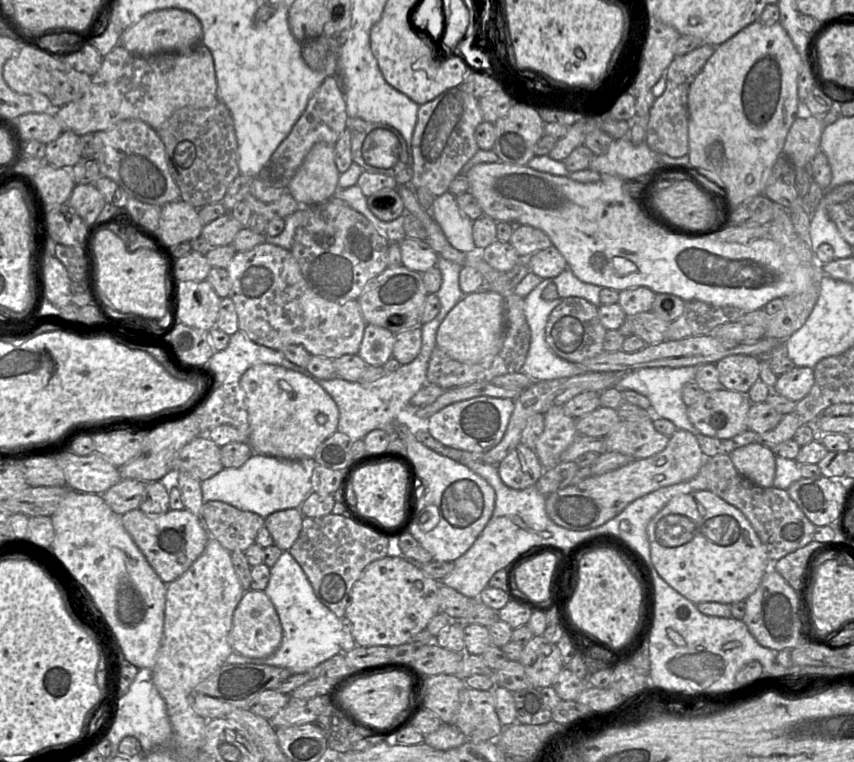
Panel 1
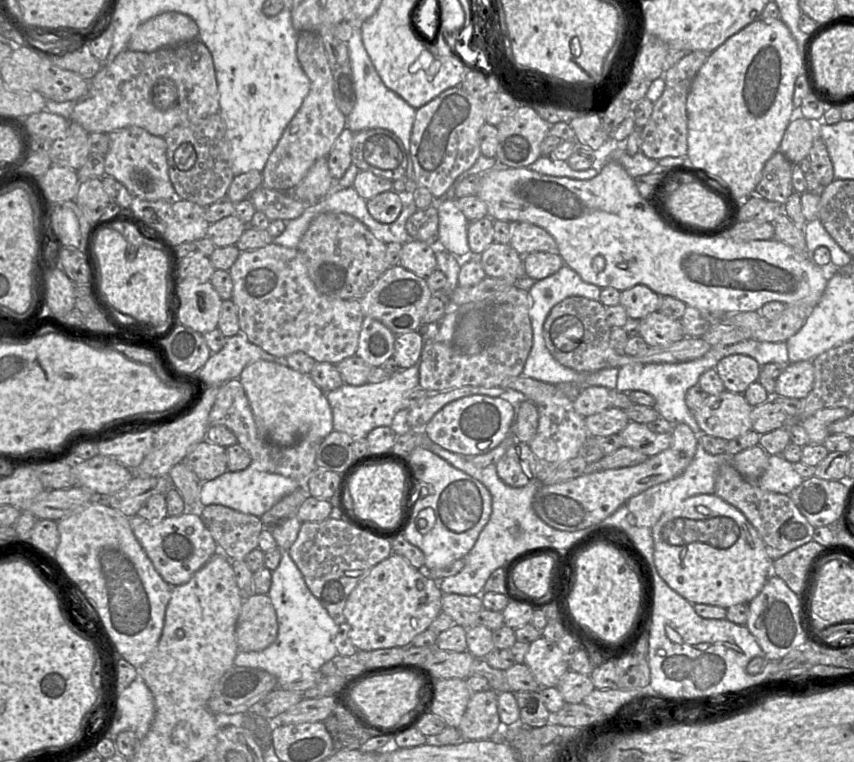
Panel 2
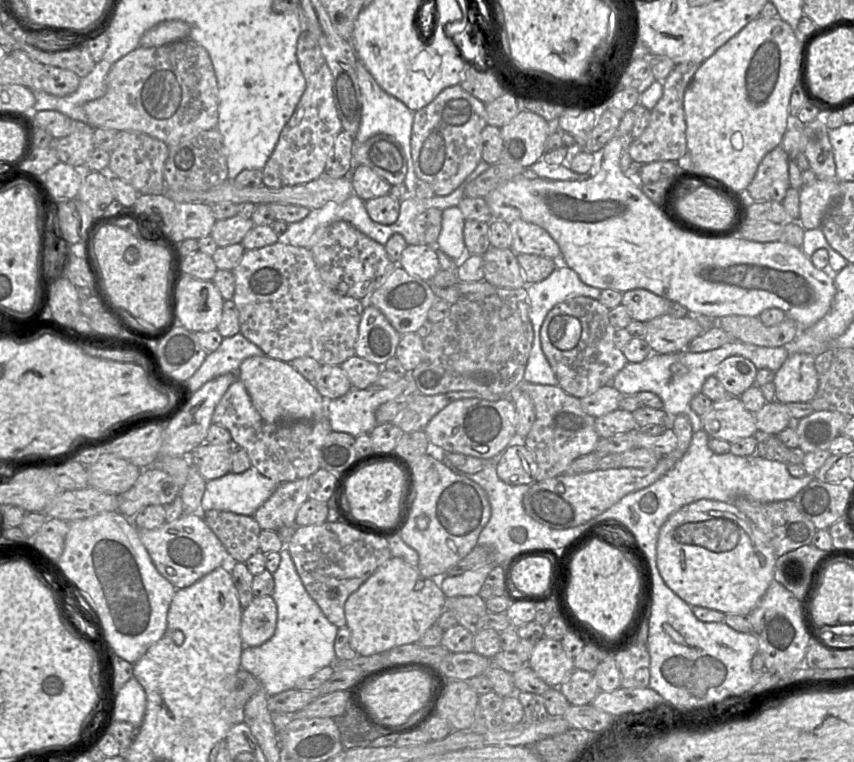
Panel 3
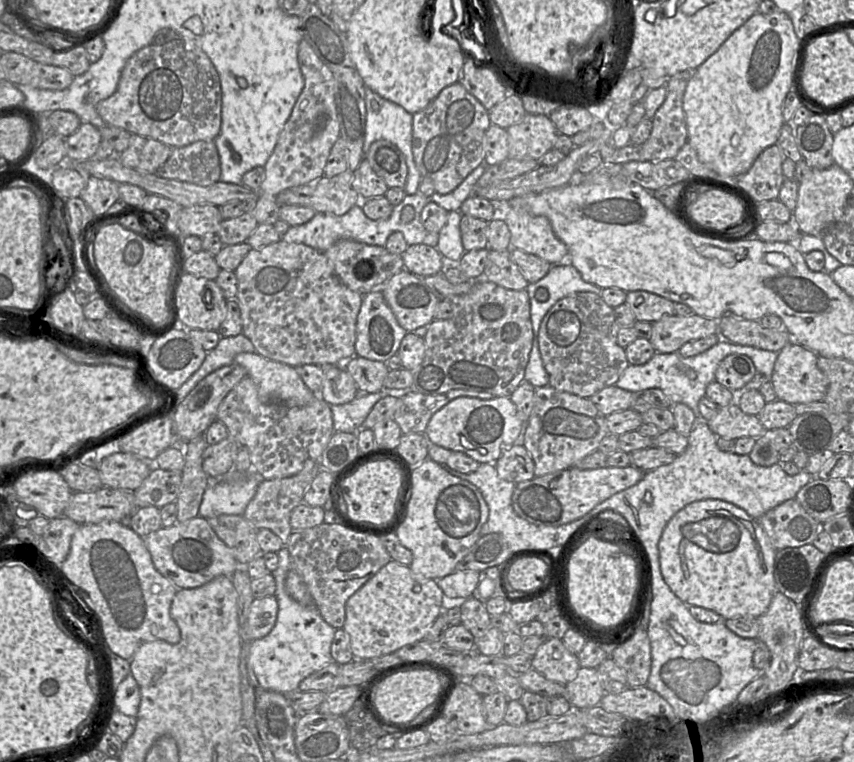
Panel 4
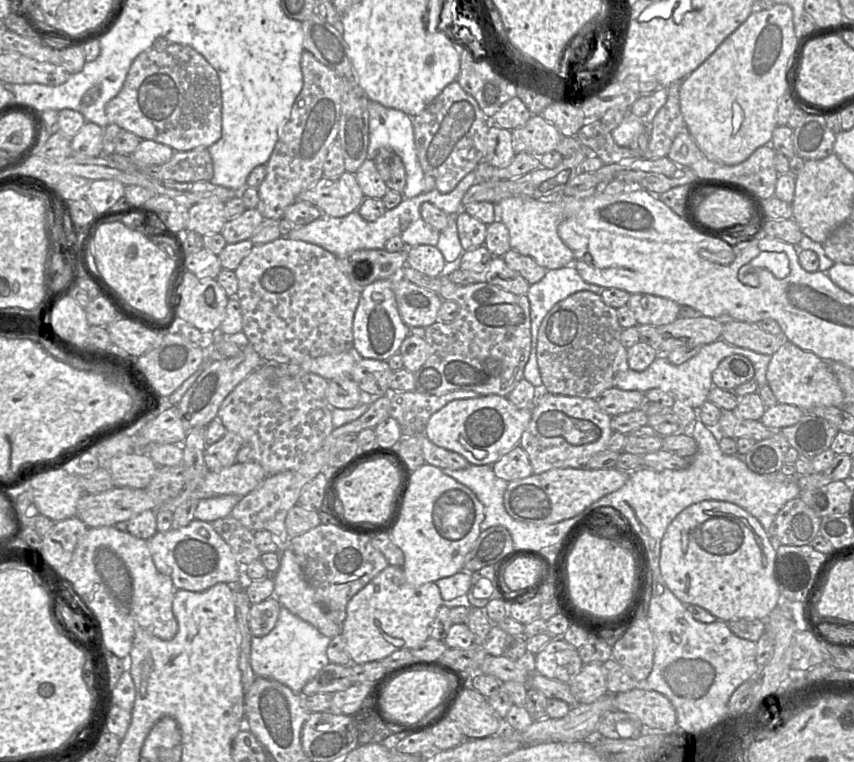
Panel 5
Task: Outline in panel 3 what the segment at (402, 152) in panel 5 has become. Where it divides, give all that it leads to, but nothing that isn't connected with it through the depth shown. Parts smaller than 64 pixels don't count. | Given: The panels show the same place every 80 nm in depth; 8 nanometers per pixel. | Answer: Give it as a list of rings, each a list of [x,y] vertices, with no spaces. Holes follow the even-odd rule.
[[[358,57],[357,79],[362,94],[362,118],[358,133],[355,137],[355,143],[364,143],[371,136],[379,133],[394,137],[401,144],[405,153],[407,173],[404,184],[407,188],[408,195],[413,195],[419,181],[415,173],[411,152],[412,127],[416,111],[409,109],[402,101],[385,92],[364,64],[359,61]]]

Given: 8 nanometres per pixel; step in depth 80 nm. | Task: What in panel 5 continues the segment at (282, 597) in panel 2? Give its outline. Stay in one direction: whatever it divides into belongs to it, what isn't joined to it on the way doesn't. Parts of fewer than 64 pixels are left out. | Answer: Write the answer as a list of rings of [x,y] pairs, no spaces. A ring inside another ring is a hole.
[[[281,607],[274,628],[265,636],[251,639],[252,669],[257,677],[278,681],[295,693],[301,693],[303,687],[330,663],[327,657],[330,641],[317,628]]]

